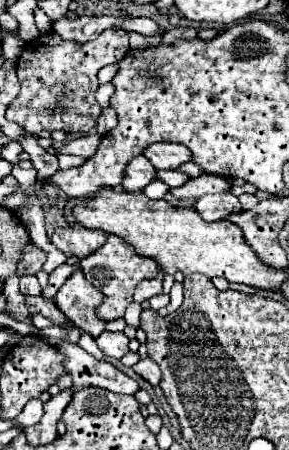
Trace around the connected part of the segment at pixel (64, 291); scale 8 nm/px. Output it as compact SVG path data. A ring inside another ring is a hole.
M75 270L75 274L71 274L55 294L55 304L71 324L97 338L105 330L105 324L95 318L95 304L99 304L101 298L103 294L85 280L83 272Z

